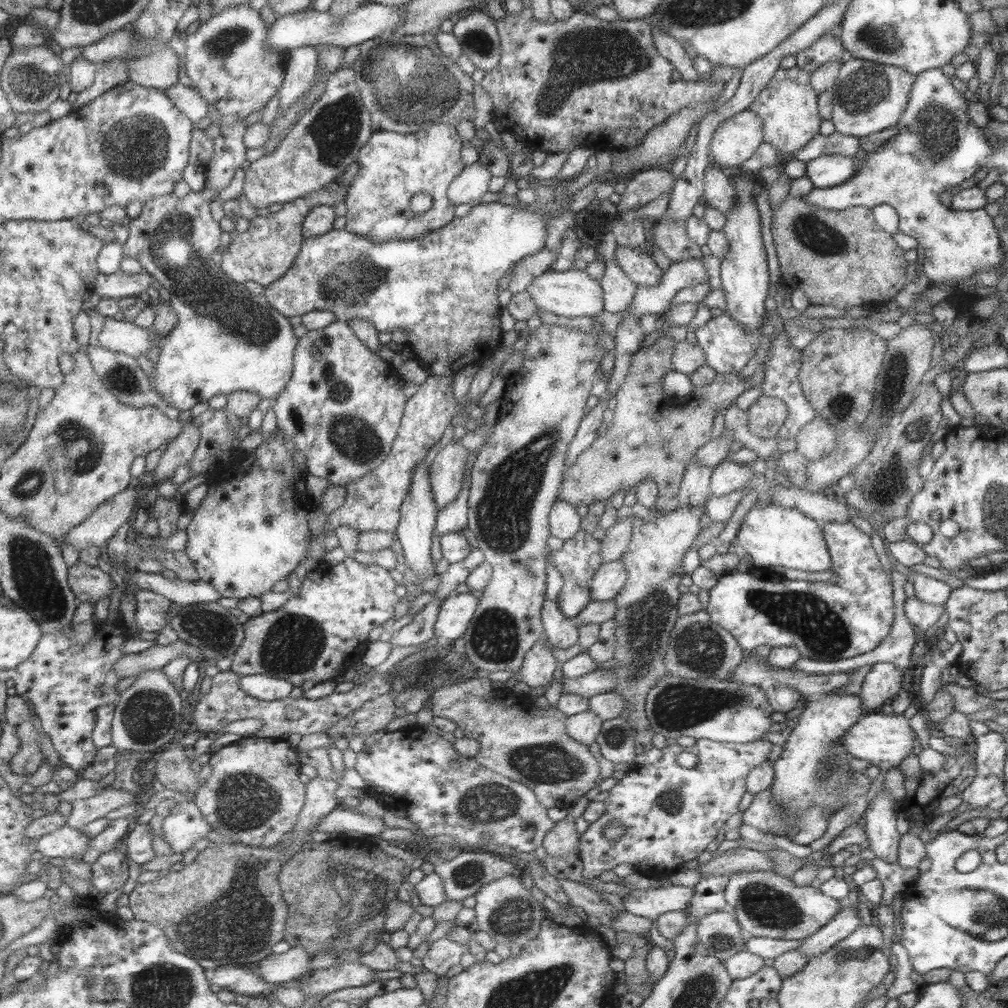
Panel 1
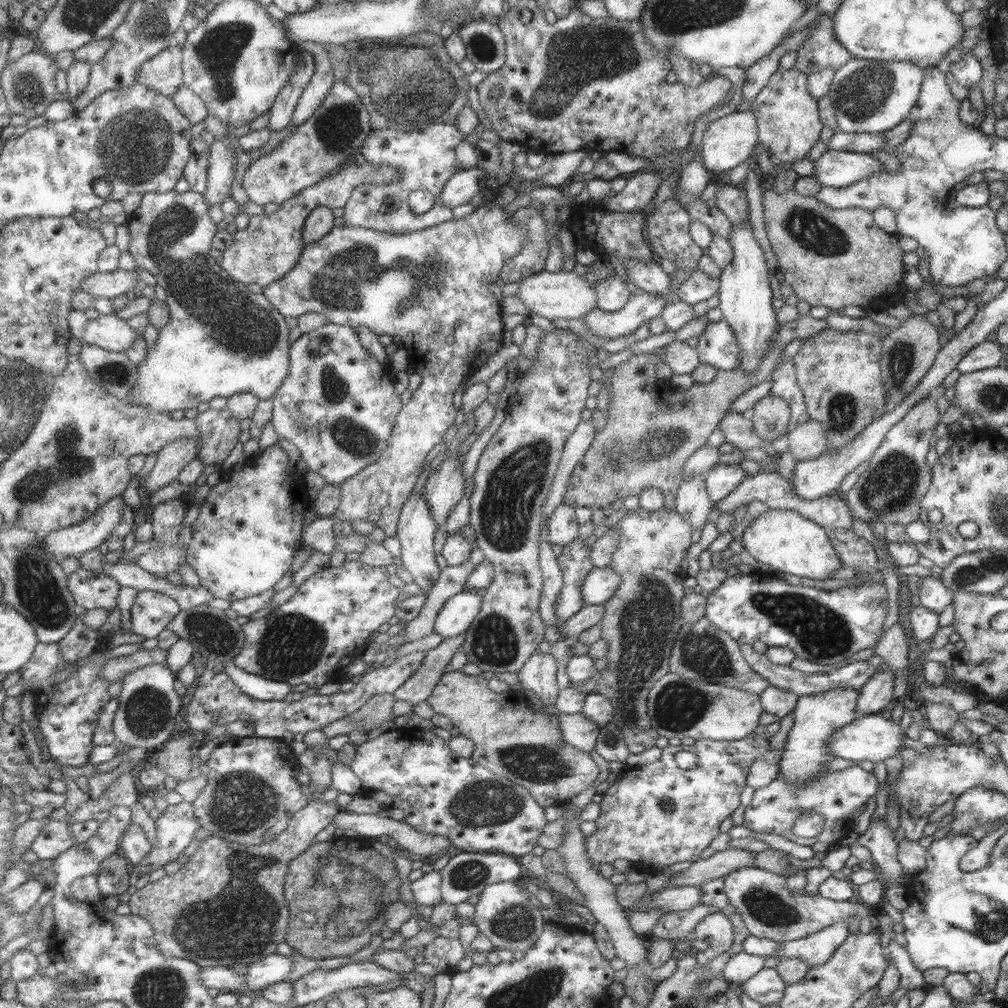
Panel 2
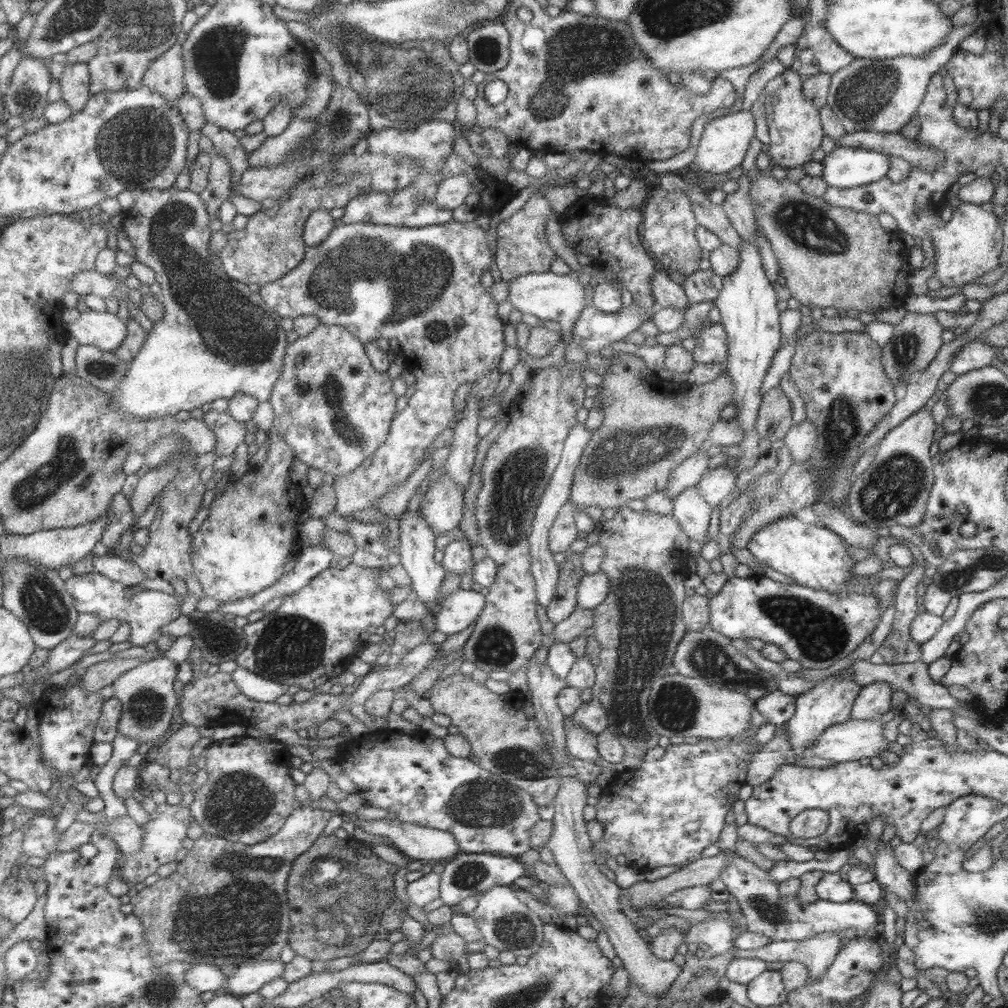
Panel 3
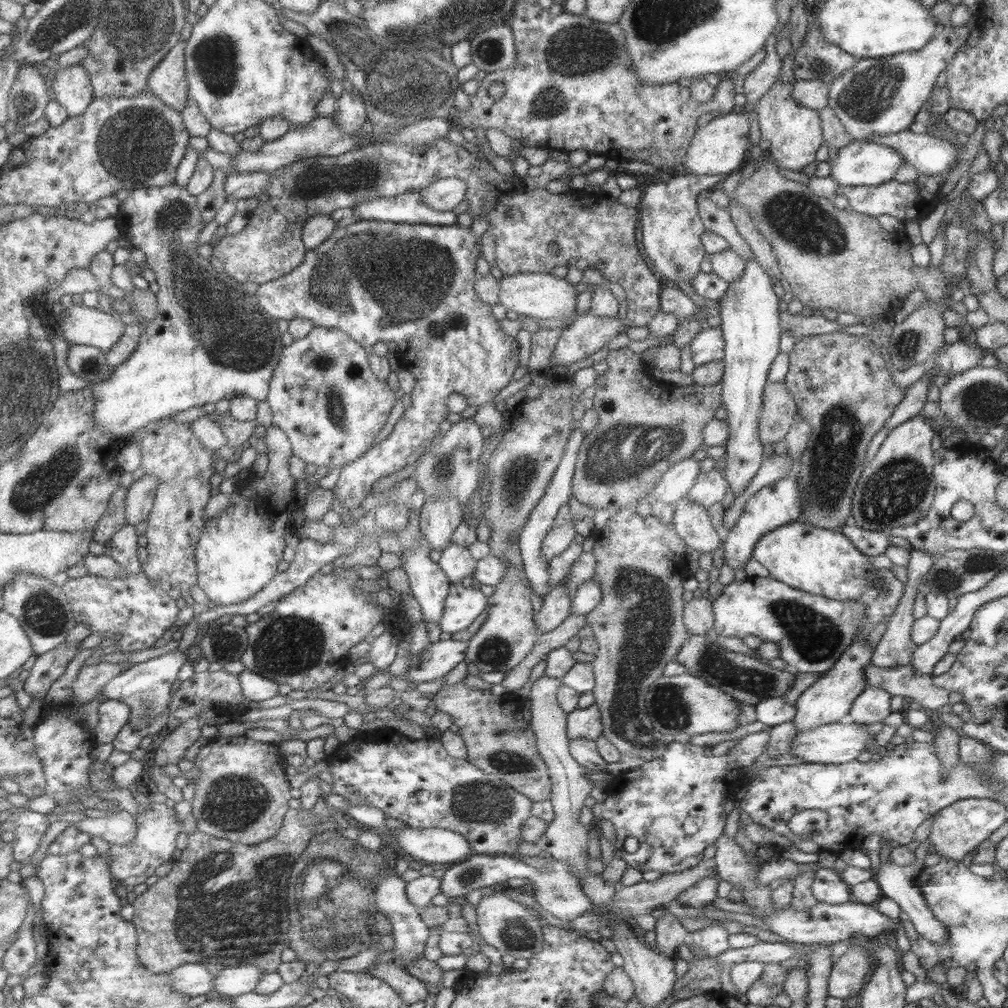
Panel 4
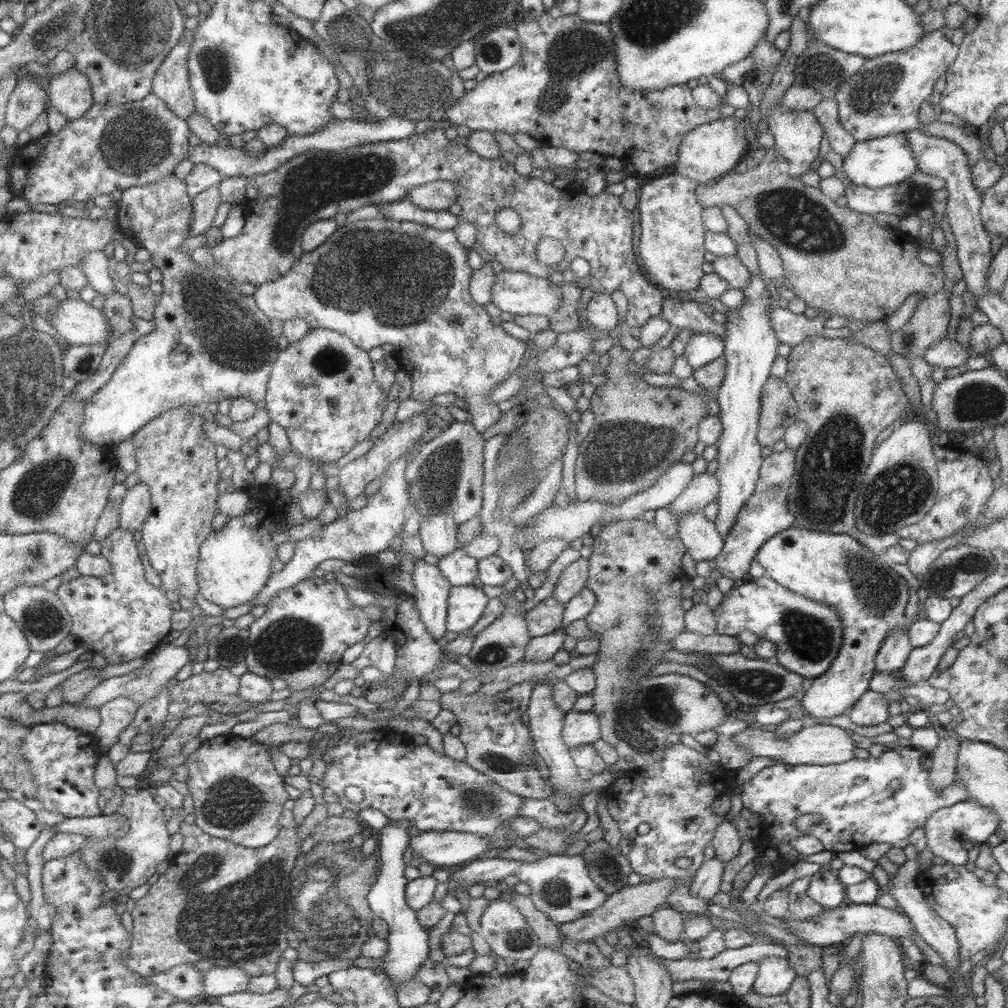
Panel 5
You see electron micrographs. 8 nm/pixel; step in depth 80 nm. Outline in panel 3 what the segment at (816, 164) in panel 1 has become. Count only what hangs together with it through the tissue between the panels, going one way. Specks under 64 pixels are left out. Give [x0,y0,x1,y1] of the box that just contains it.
[820,146,889,188]

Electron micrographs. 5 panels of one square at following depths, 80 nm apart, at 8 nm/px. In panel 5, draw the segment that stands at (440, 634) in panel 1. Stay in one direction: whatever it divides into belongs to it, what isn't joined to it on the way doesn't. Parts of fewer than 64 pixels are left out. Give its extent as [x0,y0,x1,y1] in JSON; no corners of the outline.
[446,585,488,633]

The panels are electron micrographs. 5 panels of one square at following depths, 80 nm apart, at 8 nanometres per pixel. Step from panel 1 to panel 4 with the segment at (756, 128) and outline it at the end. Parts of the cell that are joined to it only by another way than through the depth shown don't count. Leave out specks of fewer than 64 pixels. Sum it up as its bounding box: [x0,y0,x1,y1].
[684,112,749,175]

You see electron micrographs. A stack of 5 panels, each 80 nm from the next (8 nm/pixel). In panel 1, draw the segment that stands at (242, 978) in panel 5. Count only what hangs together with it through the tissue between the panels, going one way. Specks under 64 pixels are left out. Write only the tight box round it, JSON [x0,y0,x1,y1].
[252,946,311,984]

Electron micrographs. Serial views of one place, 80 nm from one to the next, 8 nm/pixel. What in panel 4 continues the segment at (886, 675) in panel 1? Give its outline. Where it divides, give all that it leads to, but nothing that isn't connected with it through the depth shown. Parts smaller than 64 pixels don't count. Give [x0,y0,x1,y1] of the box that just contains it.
[847,686,891,724]

